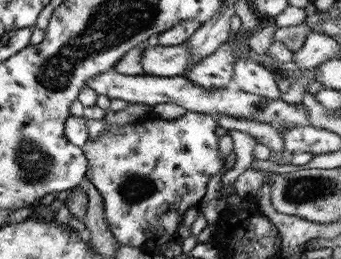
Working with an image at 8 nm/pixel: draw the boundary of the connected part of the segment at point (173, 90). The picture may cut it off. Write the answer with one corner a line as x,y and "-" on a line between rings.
111,68
99,73
99,76
93,76
91,80
87,80
87,87
96,92
99,97
107,96
111,100
117,98
117,100
125,100
127,103
147,104
151,107
154,104
171,103
178,104
186,111
202,112
203,115
226,114
227,116
233,116
233,118
251,118
269,124
273,121
287,121
294,127
308,124
308,114
304,108
297,109
295,105
289,105
280,98
271,100
235,88
207,90
191,83
191,81
187,81
181,75
175,77
153,77
143,74
123,76
123,74
119,74

